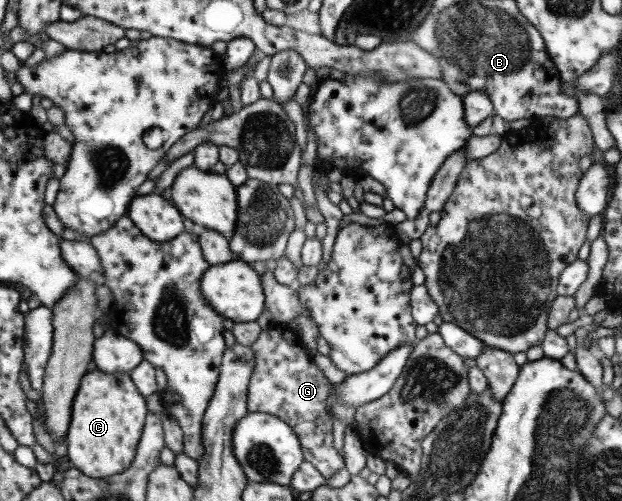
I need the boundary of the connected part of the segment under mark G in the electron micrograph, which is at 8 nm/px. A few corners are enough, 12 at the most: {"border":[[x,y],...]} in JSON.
{"border":[[287,323],[261,330],[247,412],[285,422],[326,480],[333,385]]}

